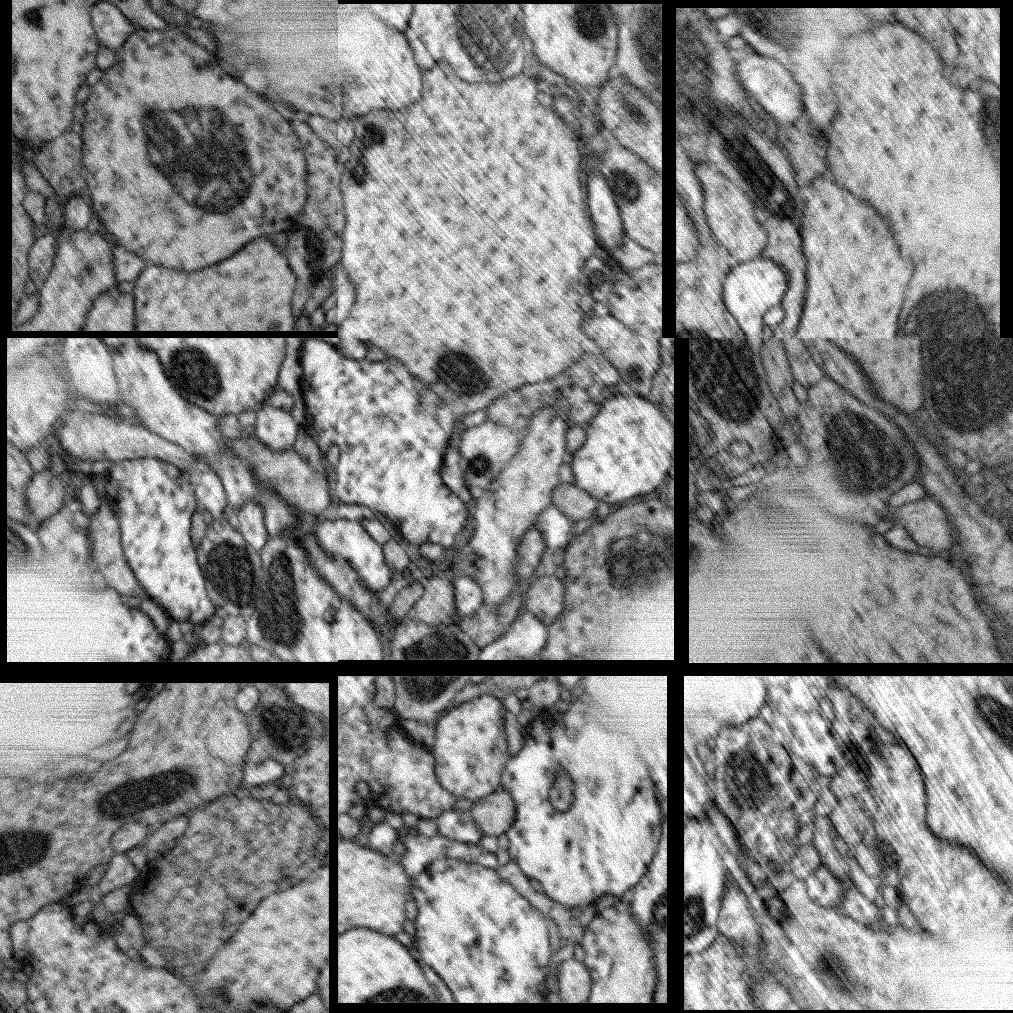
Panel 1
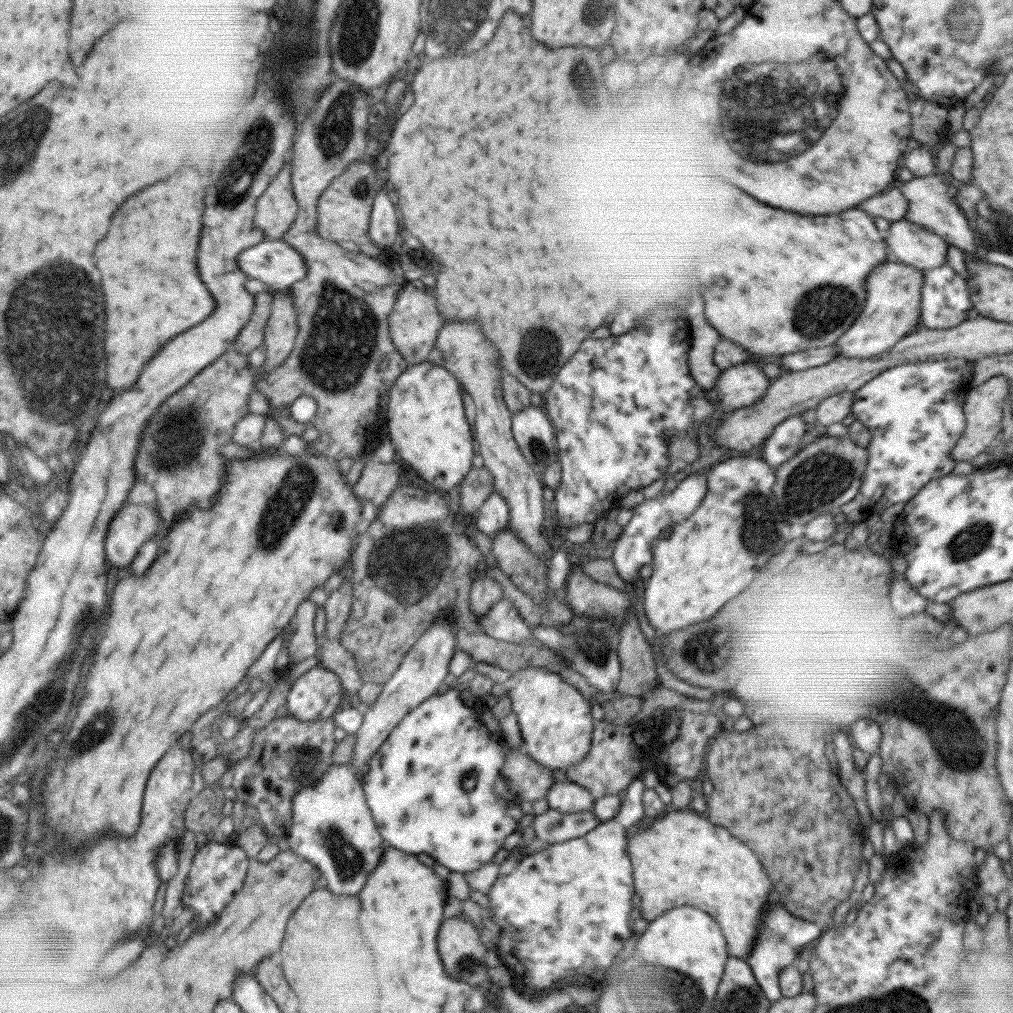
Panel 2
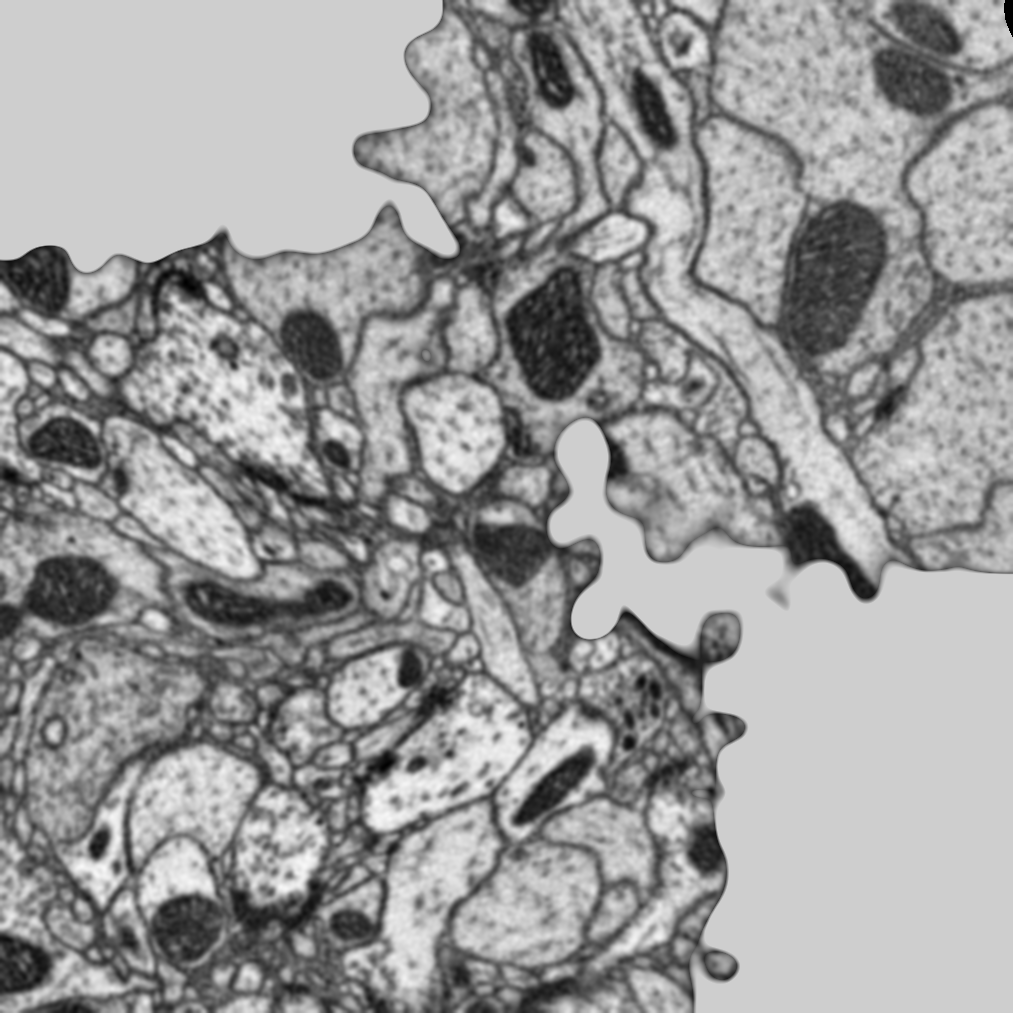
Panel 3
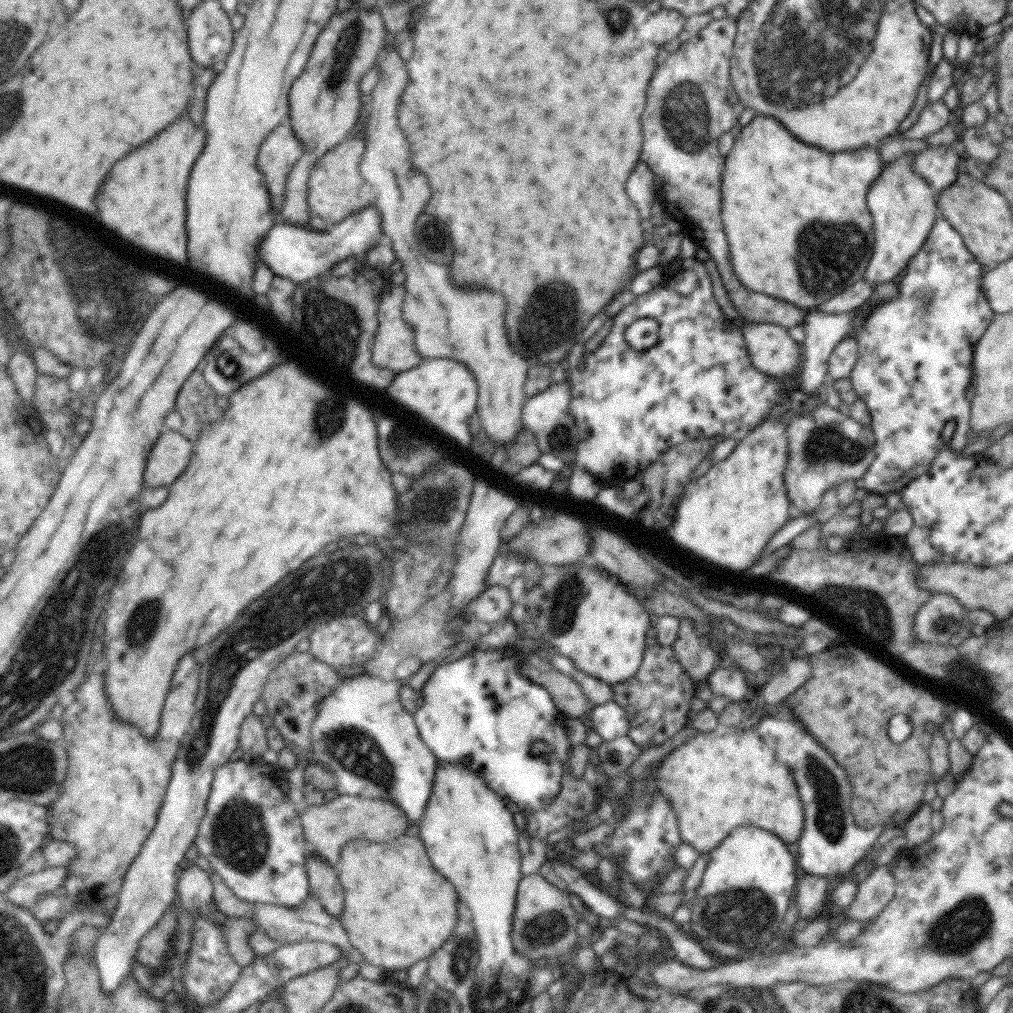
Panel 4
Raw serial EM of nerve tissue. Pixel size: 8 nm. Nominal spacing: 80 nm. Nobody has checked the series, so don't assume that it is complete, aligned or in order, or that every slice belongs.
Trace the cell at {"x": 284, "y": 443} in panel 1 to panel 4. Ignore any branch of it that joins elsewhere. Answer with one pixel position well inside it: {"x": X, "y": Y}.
{"x": 771, "y": 351}

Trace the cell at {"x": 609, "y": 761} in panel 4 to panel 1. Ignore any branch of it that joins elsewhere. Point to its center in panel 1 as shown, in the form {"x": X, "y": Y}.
{"x": 422, "y": 850}

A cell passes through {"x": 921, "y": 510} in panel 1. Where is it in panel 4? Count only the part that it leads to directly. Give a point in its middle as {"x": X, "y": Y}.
{"x": 173, "y": 453}

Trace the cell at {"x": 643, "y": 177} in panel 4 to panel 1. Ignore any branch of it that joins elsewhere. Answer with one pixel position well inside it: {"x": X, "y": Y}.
{"x": 338, "y": 298}

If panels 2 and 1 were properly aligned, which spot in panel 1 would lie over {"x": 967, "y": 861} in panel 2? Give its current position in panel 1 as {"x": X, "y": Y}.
{"x": 17, "y": 935}

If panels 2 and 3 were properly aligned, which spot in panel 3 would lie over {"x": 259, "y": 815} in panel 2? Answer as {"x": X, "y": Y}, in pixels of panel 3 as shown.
{"x": 635, "y": 756}

